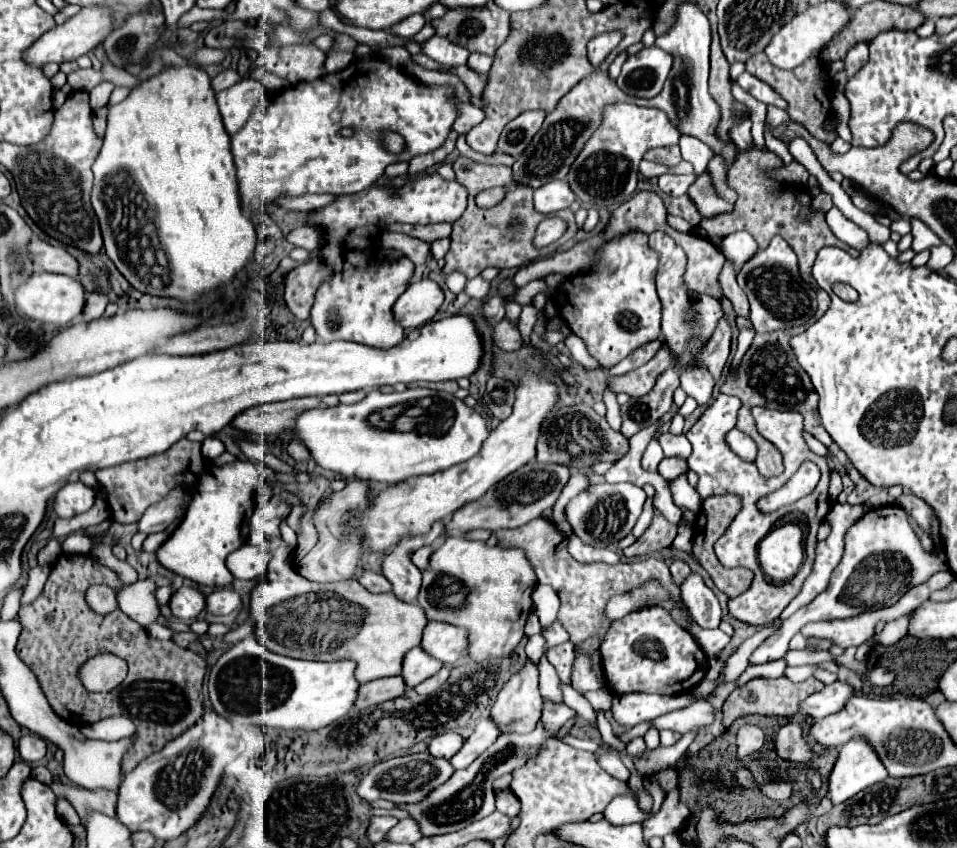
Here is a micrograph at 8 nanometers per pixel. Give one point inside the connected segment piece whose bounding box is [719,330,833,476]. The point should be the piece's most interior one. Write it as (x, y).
(769, 375)

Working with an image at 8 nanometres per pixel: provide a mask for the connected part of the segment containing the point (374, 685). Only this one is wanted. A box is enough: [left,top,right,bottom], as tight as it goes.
[355,676,407,708]

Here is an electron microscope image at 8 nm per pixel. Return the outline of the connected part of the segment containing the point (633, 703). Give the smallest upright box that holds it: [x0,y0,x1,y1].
[611,694,691,726]

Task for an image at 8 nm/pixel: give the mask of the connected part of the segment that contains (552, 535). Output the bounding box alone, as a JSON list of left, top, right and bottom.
[499,518,691,644]

